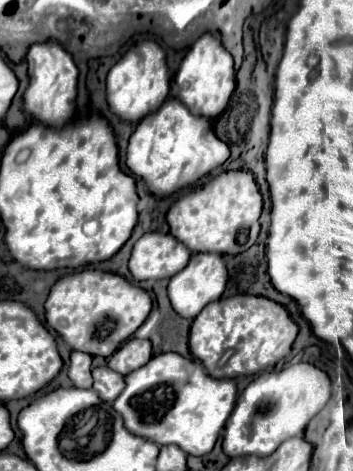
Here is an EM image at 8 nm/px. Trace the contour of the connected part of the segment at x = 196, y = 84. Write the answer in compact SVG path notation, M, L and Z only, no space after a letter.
M204 33L198 37L190 49L186 51L184 59L178 65L178 71L174 75L174 83L178 85L178 97L184 101L184 105L194 113L202 117L218 117L234 91L234 65L232 55L222 47L222 43L212 35Z

